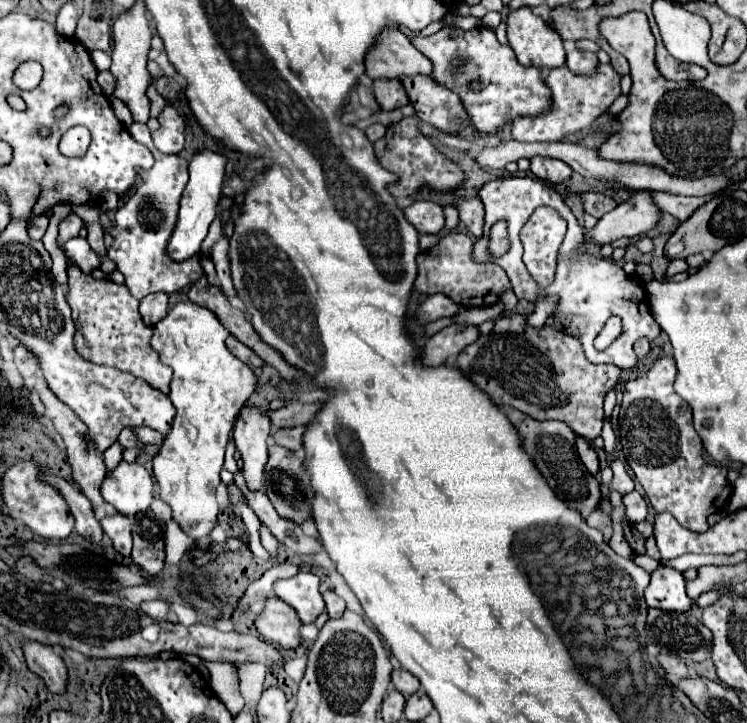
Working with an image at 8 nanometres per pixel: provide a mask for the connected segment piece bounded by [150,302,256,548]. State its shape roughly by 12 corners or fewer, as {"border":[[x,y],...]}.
{"border":[[178,302],[150,346],[174,370],[158,496],[208,548],[254,372],[218,316]]}

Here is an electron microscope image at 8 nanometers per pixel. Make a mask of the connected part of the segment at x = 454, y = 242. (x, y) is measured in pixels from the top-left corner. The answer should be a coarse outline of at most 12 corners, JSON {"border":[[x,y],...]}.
{"border":[[448,234],[418,256],[418,292],[458,304],[516,294],[494,262],[472,260],[472,240]]}

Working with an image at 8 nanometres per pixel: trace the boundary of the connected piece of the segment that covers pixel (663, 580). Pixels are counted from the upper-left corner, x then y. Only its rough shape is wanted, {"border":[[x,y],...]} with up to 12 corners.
{"border":[[658,566],[644,596],[650,608],[686,612],[684,576]]}

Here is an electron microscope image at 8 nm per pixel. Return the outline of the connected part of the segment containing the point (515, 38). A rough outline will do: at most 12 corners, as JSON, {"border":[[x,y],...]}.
{"border":[[530,8],[512,10],[508,44],[522,66],[560,68],[562,38]]}

